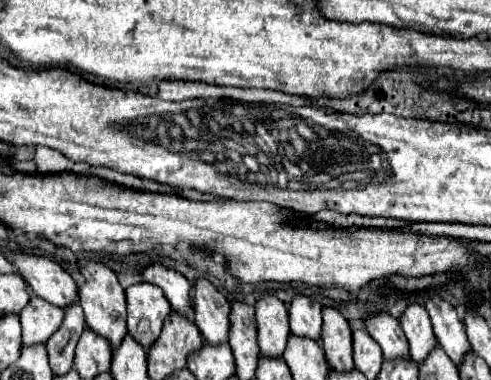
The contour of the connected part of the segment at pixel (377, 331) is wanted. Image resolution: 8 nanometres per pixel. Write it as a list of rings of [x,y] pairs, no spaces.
[[[382,313],[376,317],[370,317],[366,321],[370,337],[382,347],[384,359],[396,361],[396,359],[410,359],[410,349],[406,335],[402,333],[400,321],[392,319],[390,315]]]

